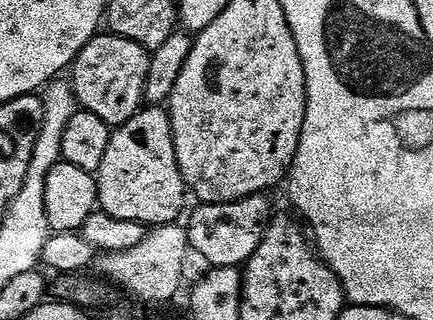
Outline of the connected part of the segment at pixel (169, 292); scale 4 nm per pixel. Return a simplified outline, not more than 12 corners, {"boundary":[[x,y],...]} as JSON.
{"boundary":[[153,227],[134,250],[105,255],[99,275],[140,304],[179,294],[187,227]]}

